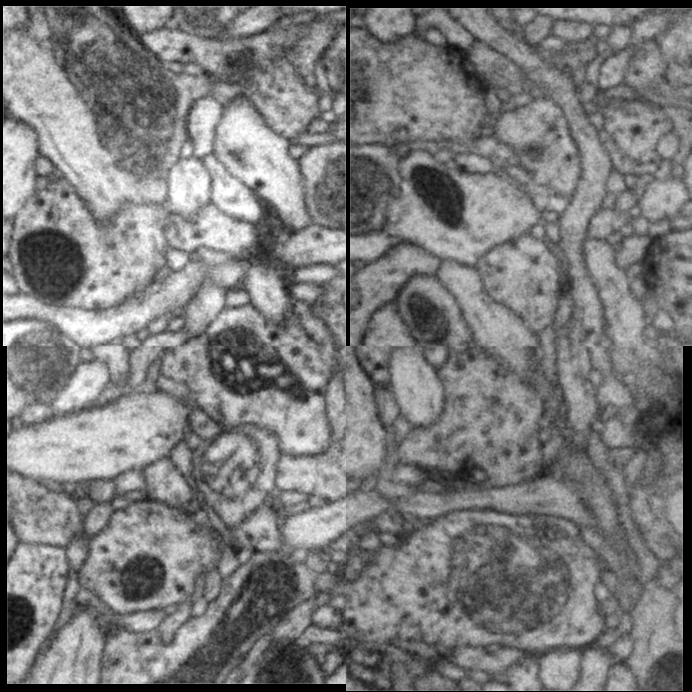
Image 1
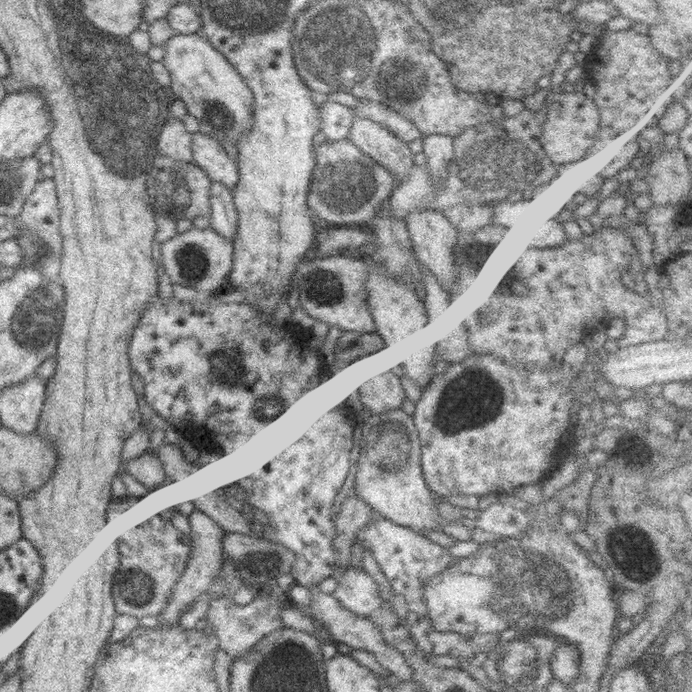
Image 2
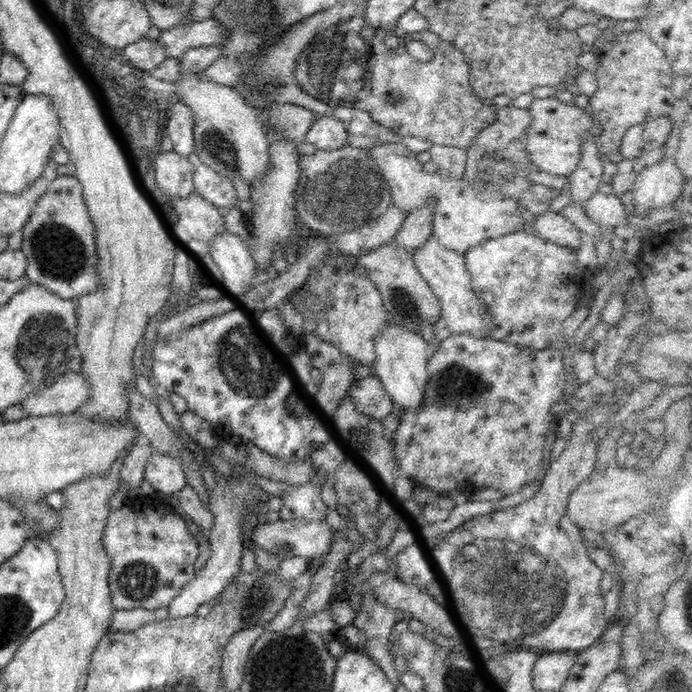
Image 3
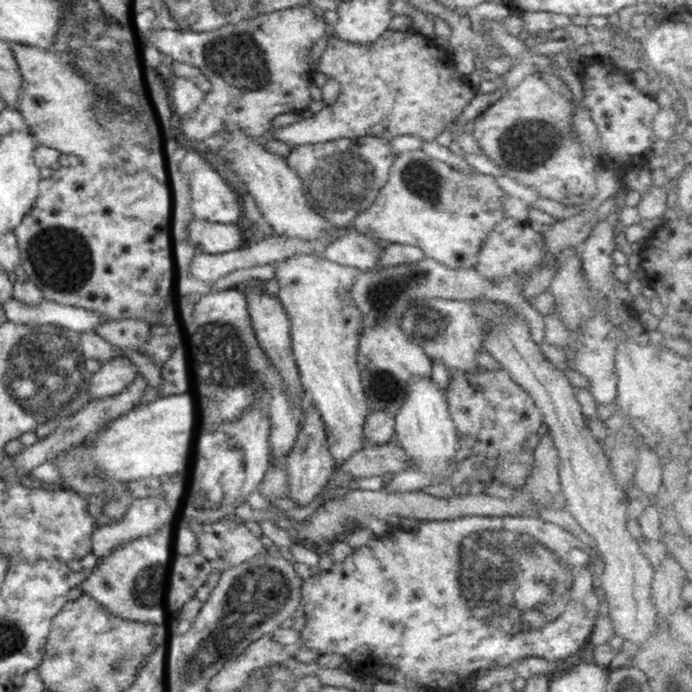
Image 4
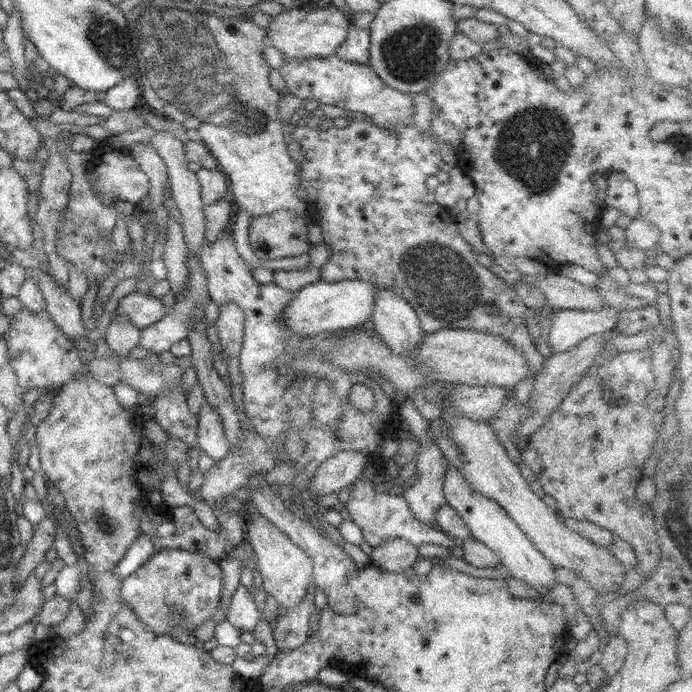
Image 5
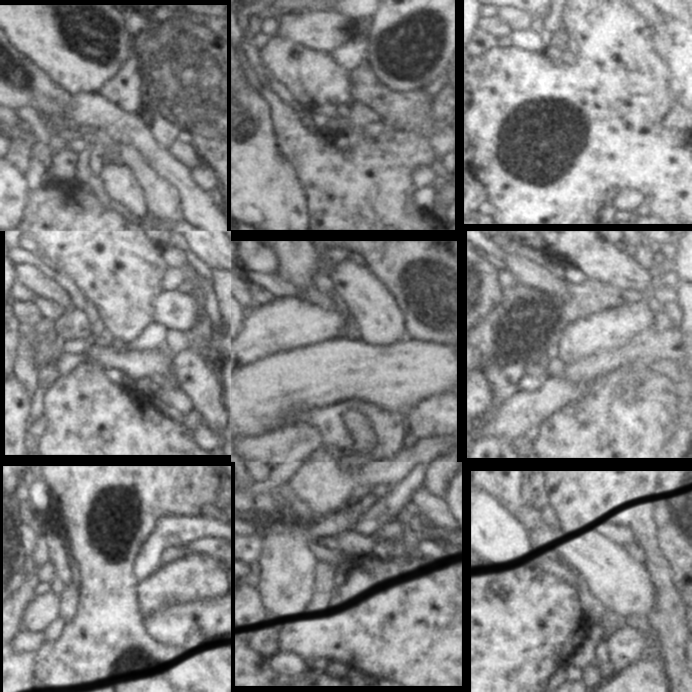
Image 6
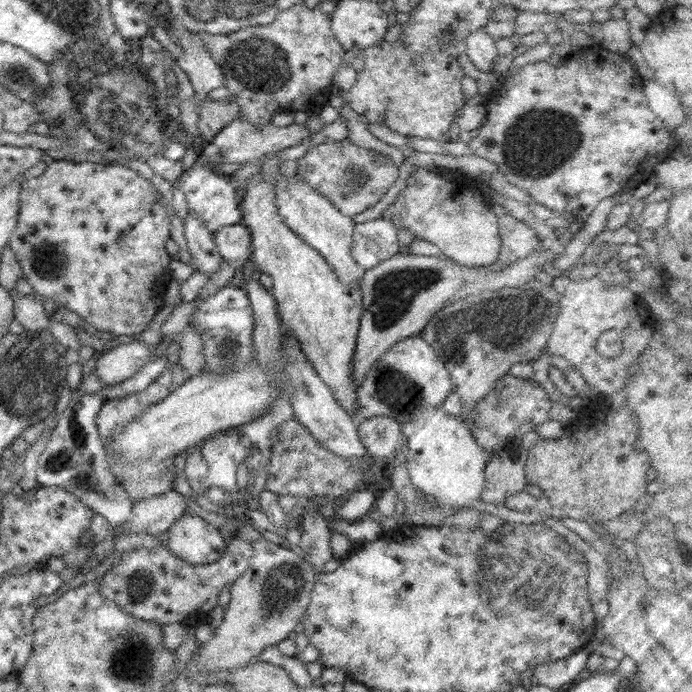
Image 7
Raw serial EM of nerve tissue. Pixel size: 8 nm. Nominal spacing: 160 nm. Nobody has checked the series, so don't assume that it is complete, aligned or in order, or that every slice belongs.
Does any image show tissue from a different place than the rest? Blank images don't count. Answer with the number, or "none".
none

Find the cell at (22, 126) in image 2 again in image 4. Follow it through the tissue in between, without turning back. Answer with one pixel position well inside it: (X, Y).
(4, 183)

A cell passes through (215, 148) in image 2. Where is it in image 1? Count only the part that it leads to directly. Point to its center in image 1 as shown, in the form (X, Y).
(228, 194)

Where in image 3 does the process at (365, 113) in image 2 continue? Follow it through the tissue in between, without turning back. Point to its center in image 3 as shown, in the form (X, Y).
(360, 123)

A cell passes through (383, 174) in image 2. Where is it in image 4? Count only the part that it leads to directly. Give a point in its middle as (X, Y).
(341, 178)

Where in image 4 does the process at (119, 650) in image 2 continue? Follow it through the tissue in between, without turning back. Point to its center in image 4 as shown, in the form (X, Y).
(252, 599)

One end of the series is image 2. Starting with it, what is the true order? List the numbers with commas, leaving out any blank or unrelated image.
2, 3, 1, 4, 7, 6, 5

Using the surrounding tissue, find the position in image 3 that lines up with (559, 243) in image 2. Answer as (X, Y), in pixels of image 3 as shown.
(546, 235)

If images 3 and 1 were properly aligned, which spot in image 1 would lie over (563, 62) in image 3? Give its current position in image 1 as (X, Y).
(568, 68)

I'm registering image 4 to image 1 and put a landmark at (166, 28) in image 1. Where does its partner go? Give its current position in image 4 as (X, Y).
(150, 23)

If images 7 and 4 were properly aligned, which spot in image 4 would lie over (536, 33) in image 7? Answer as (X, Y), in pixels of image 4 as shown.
(531, 33)

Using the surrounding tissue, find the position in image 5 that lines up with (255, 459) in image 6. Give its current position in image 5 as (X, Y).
(258, 443)

